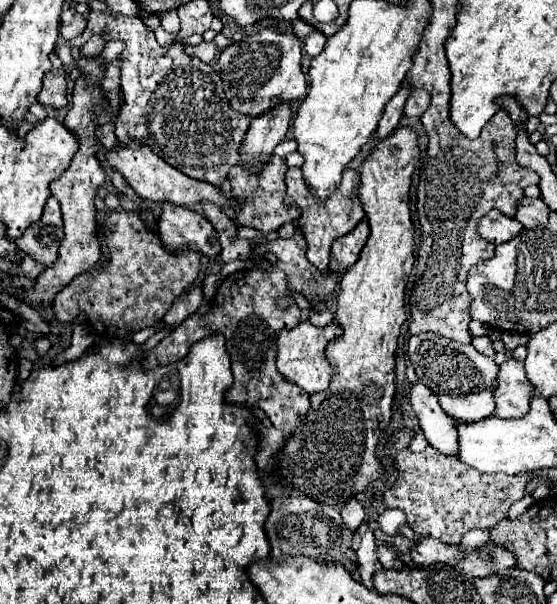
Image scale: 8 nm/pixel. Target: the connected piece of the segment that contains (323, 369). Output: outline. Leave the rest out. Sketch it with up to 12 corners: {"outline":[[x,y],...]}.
{"outline":[[303,321],[277,339],[277,369],[307,393],[325,391],[325,347],[343,329]]}

